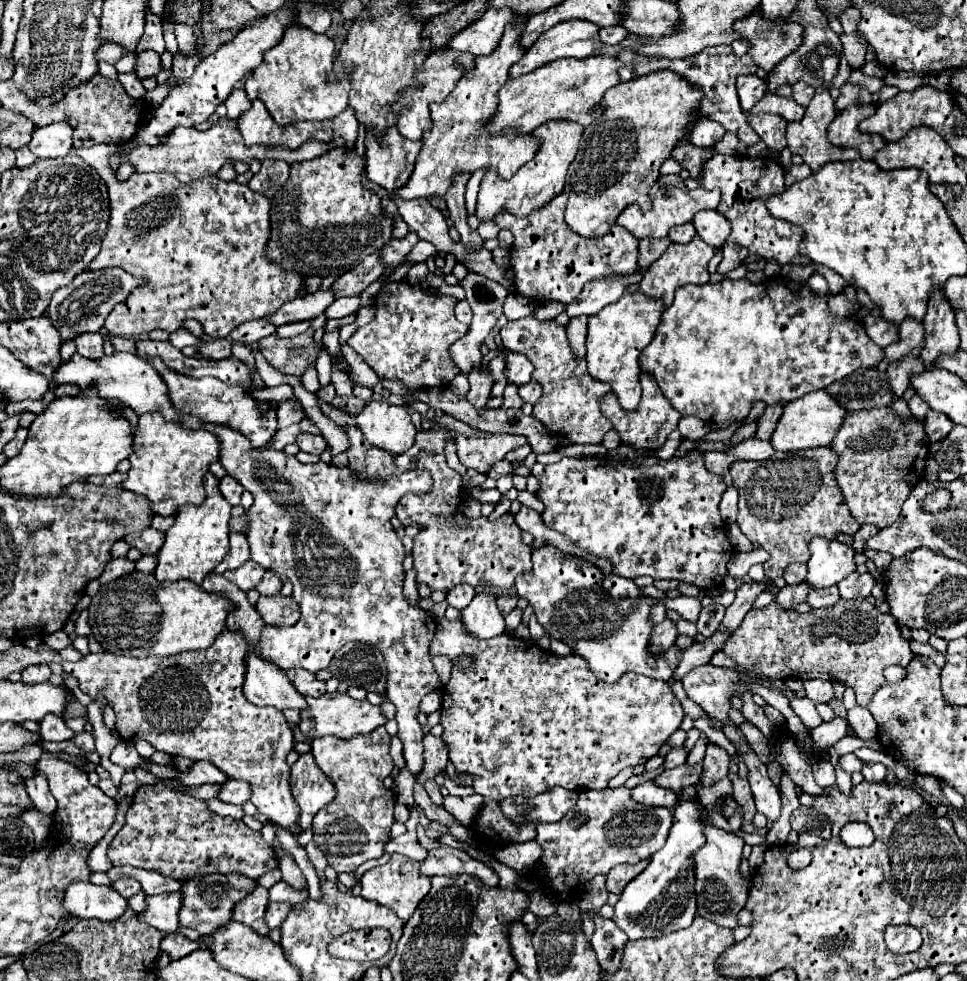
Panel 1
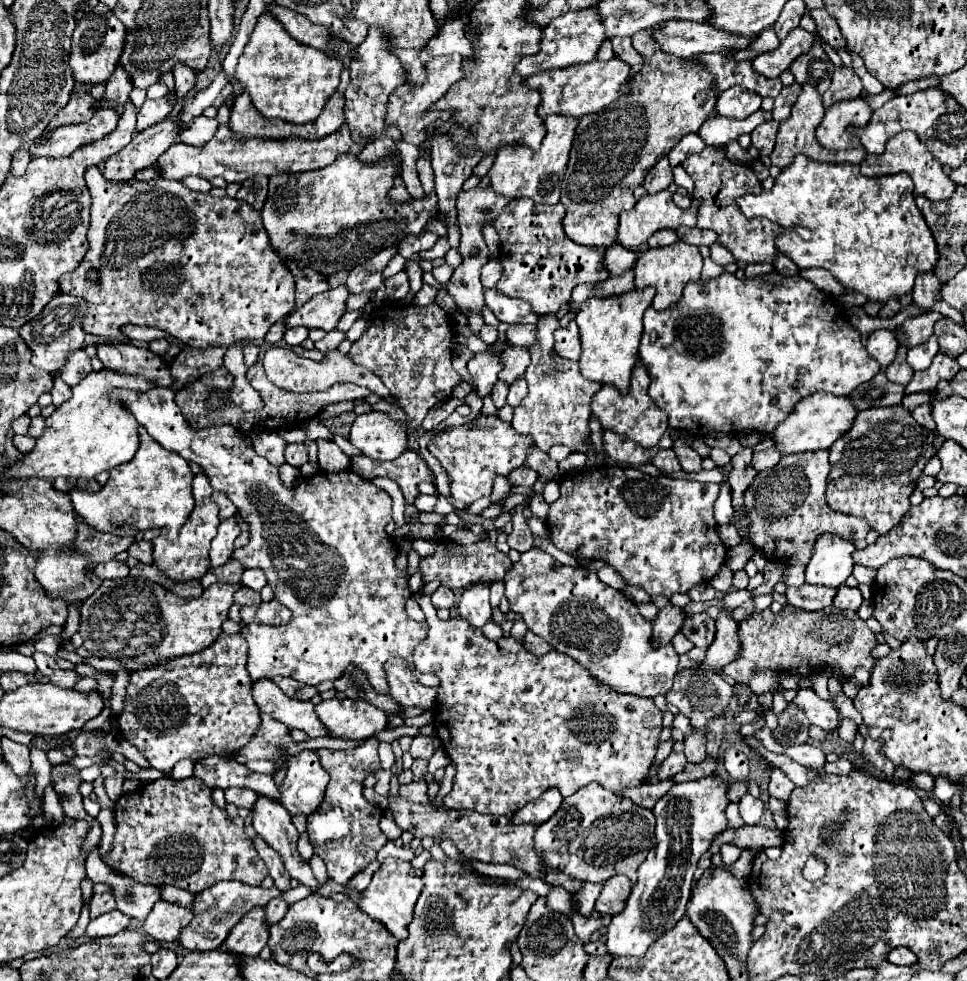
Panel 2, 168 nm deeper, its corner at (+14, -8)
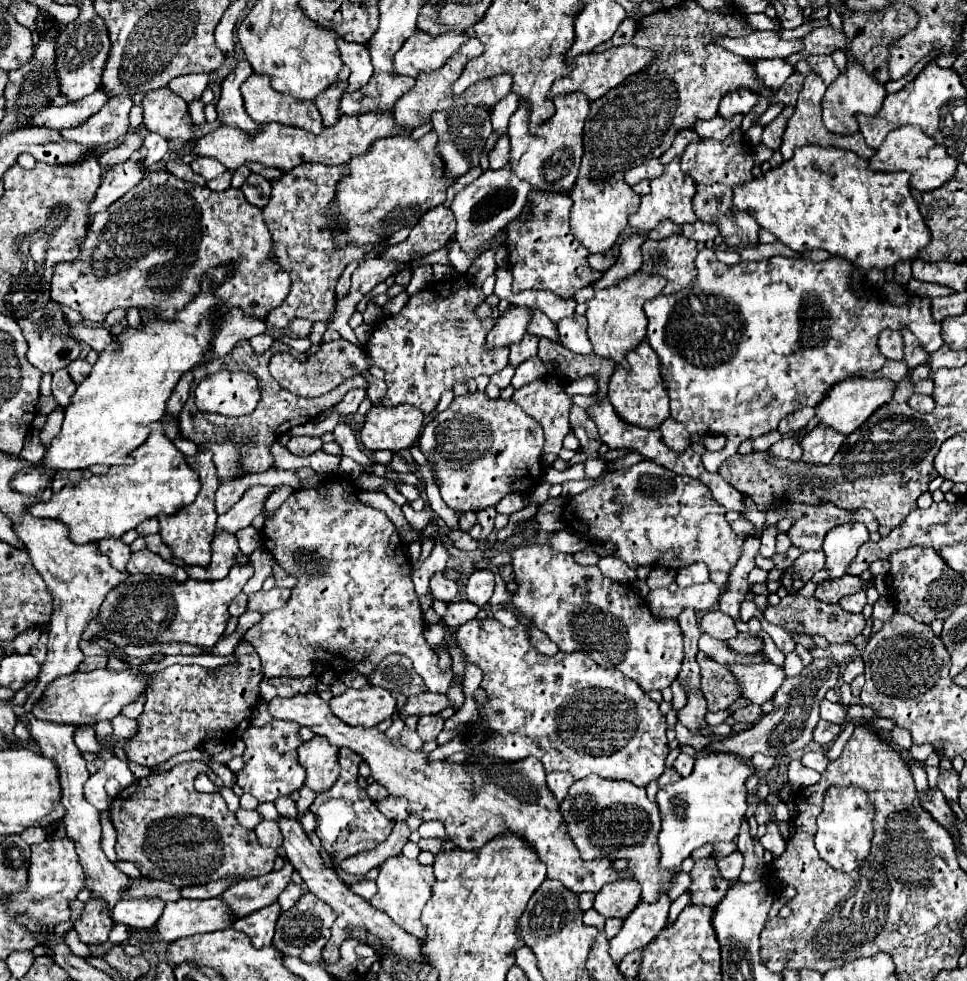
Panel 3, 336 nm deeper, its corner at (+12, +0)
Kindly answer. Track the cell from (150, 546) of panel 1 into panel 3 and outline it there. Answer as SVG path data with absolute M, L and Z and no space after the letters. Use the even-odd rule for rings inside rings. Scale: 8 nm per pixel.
M159 534L145 536L145 544L147 544L147 550L151 550L151 552L155 552L155 554L167 558L167 560L171 560L171 550L163 544L163 540L161 540Z

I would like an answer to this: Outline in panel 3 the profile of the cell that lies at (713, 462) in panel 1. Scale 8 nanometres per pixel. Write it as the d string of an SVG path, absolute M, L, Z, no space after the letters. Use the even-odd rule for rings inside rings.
M667 418L661 426L661 434L663 434L663 442L673 448L675 452L685 452L687 446L691 444L691 436L685 432L683 424Z

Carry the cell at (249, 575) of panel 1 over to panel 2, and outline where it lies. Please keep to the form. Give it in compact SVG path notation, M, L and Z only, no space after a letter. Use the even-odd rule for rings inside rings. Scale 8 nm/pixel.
M229 560L221 568L209 568L209 572L201 578L201 586L207 590L215 582L233 582L233 584L239 584L243 572L245 572L243 564L237 564L237 560Z

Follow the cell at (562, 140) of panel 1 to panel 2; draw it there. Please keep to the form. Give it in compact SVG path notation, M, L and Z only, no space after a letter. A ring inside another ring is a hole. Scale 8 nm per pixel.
M547 116L547 136L543 138L541 148L537 152L533 152L531 148L501 148L495 158L495 164L487 174L491 178L493 190L509 198L531 198L537 204L557 204L561 198L559 180L567 168L577 124L579 120L573 120L569 116Z

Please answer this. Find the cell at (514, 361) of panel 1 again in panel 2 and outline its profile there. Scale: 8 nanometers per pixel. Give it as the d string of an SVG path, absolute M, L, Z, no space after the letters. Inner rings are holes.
M509 346L503 352L503 370L499 372L499 378L505 384L513 384L519 376L523 376L527 366L529 366L529 350L523 346Z

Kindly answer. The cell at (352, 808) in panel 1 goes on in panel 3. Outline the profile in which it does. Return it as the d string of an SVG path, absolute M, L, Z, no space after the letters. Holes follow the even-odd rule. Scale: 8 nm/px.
M339 776L337 782L329 790L317 794L315 802L311 804L311 812L317 818L317 830L315 832L317 832L323 848L327 850L327 854L333 858L337 876L345 884L353 884L353 882L359 882L359 880L373 880L373 872L367 872L365 876L353 876L353 874L347 874L339 866L341 860L345 860L347 856L353 856L353 854L359 854L363 850L375 848L393 830L393 822L387 820L377 810L375 802L365 794L365 790L357 784L357 780L355 778L349 778L349 776Z

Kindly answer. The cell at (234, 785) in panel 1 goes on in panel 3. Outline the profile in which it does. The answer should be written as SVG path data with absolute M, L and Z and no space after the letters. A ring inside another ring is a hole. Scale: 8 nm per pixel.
M275 720L271 724L265 724L261 728L251 726L241 736L245 742L245 768L237 772L237 784L243 788L243 792L253 794L259 802L273 802L277 796L291 794L293 790L299 790L305 780L303 766L297 762L297 748L303 742L299 736L299 724Z

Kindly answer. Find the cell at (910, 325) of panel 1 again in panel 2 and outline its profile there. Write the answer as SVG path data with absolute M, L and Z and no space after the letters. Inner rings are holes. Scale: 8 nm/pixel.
M927 312L927 314L905 320L905 324L901 326L903 330L897 334L897 340L903 342L903 338L905 338L905 342L909 342L909 346L923 344L925 340L929 340L929 336L933 334L935 322L941 318L943 316L939 312Z

